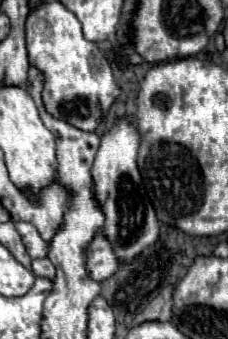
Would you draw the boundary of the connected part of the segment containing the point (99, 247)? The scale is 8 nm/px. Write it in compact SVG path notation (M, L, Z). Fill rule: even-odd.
M98 233L90 241L90 251L86 251L86 255L90 255L90 275L94 275L94 279L98 281L108 279L120 267L120 263L112 253L110 243L102 233Z

